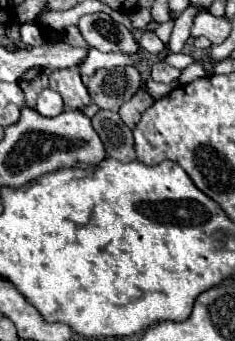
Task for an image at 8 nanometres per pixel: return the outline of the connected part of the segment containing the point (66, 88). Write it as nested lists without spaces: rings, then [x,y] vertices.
[[[67,67],[67,69],[57,69],[49,75],[49,87],[53,91],[57,91],[67,109],[83,109],[91,103],[91,97],[81,81],[81,75],[75,67]]]

